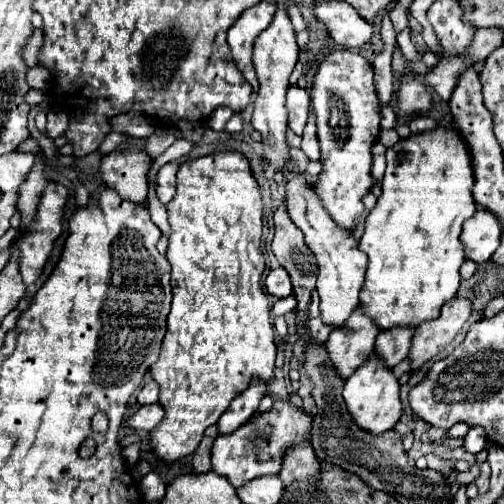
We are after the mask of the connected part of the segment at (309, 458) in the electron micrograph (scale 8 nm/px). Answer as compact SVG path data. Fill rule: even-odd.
M311 442L289 446L289 450L285 450L285 460L279 472L285 486L295 480L317 478L319 472L321 472L321 466L319 466L319 460L315 458Z

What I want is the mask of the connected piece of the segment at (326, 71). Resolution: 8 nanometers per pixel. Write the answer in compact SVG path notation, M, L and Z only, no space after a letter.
M335 48L319 62L311 86L311 108L317 116L317 138L321 142L323 172L313 186L333 220L353 230L363 212L361 198L373 186L371 148L379 136L379 98L373 84L373 66L361 52Z

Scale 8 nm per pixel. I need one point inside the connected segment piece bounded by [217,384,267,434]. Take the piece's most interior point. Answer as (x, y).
(242, 408)

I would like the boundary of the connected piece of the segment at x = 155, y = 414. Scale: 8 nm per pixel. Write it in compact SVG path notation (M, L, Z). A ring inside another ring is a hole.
M149 404L149 406L141 406L133 416L129 416L123 426L135 428L135 430L147 430L149 432L161 420L163 420L163 408L159 404Z

